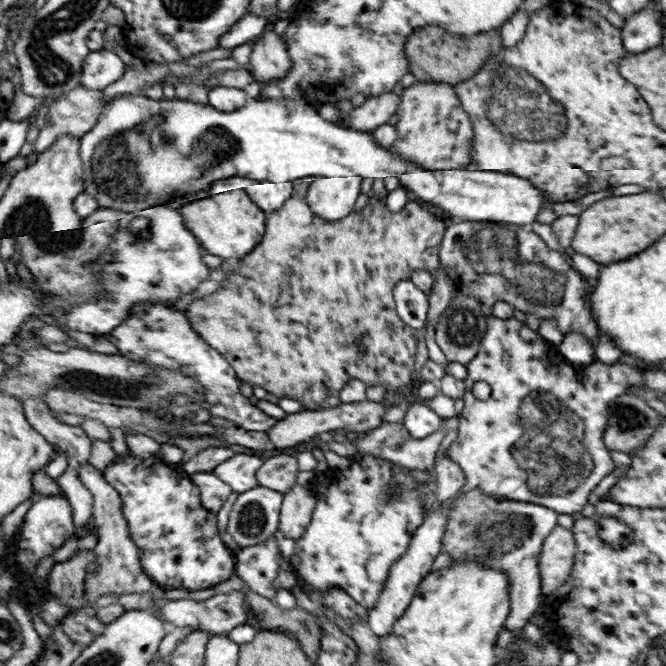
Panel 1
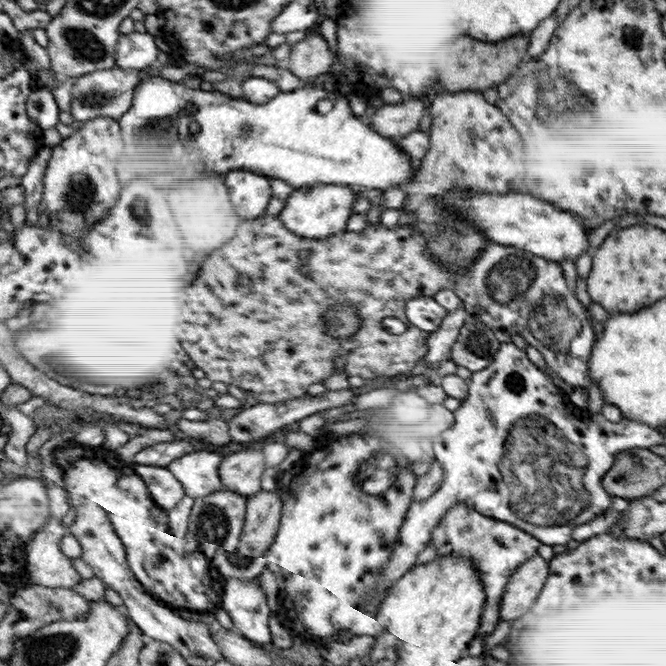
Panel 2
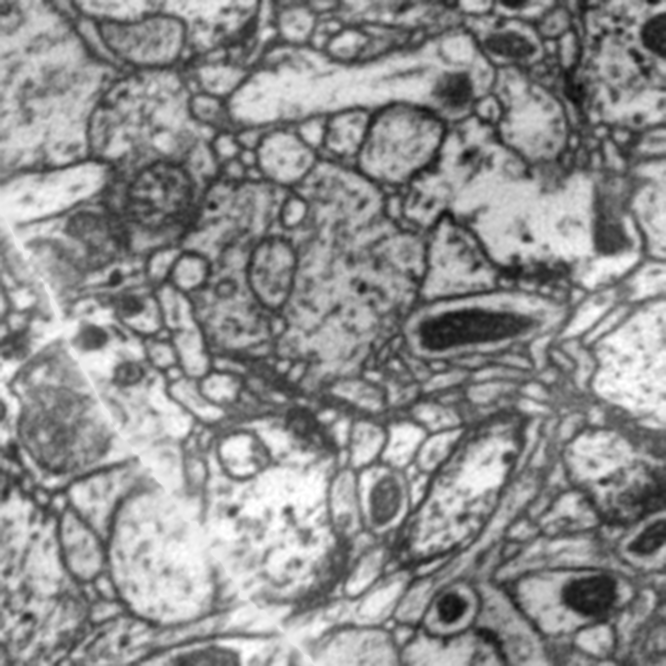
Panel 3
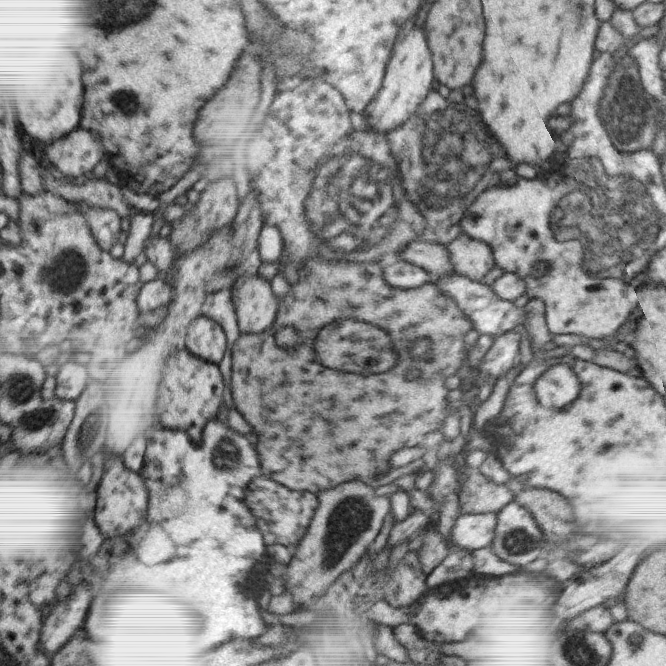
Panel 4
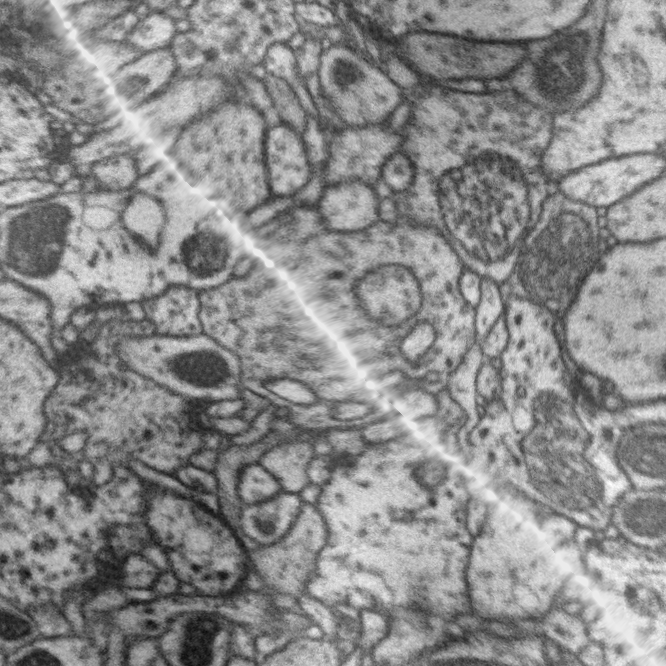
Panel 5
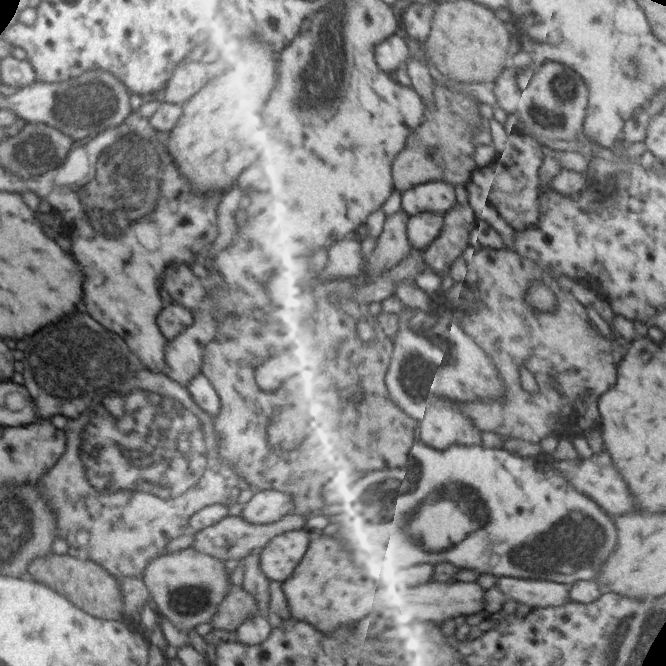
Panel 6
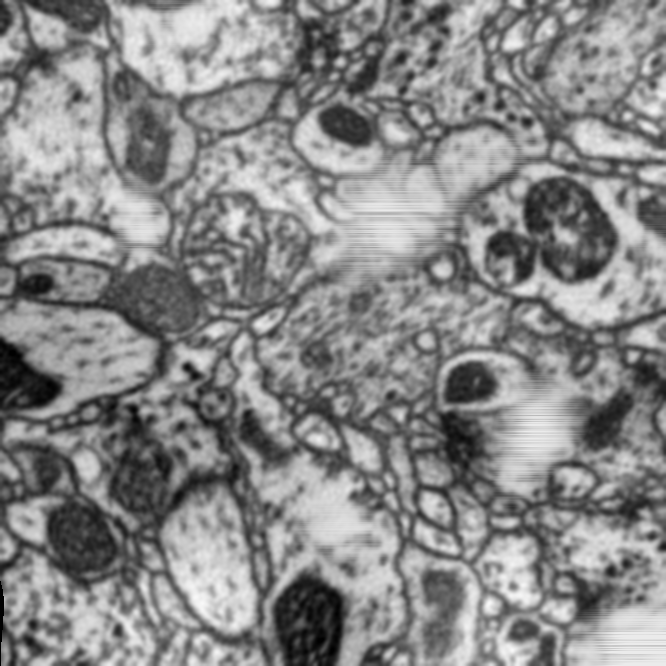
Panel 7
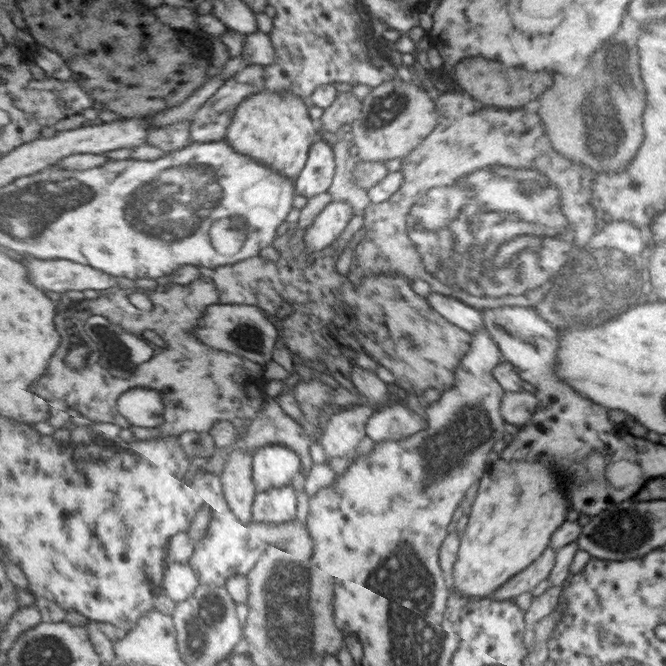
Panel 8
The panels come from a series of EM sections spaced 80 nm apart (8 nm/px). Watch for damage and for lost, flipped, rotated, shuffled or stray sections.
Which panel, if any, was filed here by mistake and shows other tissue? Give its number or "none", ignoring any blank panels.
none

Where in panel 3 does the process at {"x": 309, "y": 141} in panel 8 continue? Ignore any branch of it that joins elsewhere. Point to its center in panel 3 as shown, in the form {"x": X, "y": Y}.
{"x": 399, "y": 143}

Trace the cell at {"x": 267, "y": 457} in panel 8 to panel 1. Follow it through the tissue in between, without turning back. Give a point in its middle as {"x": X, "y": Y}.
{"x": 240, "y": 473}

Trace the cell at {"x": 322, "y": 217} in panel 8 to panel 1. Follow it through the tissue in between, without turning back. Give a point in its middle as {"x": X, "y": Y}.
{"x": 338, "y": 195}

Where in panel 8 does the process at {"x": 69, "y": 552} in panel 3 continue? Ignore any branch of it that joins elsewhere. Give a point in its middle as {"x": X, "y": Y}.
{"x": 528, "y": 580}

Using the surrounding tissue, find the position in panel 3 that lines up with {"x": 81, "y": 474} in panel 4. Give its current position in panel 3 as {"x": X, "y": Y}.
{"x": 535, "y": 61}

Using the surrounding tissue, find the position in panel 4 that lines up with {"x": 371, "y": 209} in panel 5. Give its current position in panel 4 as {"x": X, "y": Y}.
{"x": 268, "y": 303}

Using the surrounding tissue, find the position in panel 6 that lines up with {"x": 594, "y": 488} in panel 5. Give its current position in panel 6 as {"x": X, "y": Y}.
{"x": 108, "y": 146}

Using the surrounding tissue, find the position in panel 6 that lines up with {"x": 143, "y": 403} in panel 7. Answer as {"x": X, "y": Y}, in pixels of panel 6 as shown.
{"x": 98, "y": 248}

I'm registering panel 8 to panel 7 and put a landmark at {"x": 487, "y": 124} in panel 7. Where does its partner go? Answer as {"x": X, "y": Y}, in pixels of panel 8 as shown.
{"x": 263, "y": 103}

